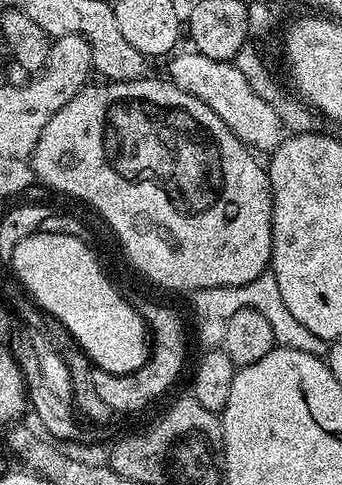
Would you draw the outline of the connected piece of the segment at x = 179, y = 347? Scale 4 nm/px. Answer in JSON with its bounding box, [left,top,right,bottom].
[91,303,188,413]

